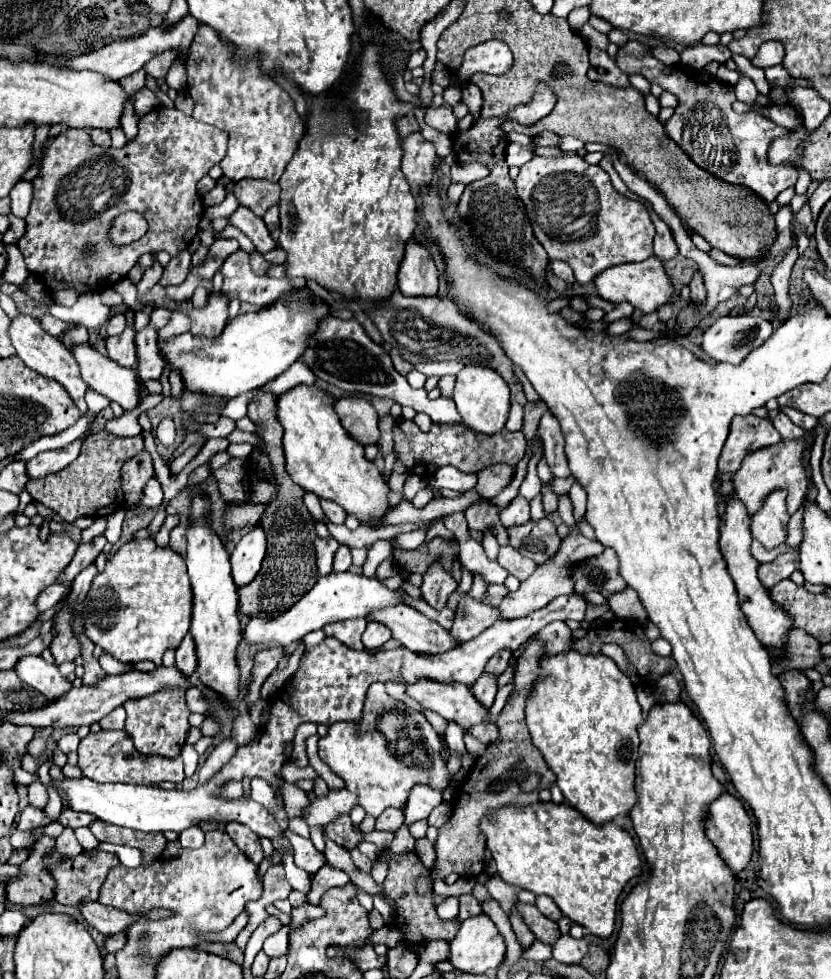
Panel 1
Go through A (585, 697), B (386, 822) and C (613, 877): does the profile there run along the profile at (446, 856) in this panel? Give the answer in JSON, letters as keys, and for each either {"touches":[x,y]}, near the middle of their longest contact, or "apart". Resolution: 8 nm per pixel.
{"A":{"touches":[528,728]},"B":"apart","C":{"touches":[497,810]}}

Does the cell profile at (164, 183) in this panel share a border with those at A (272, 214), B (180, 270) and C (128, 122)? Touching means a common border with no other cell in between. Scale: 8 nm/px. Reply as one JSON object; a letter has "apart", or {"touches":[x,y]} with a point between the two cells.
{"A":"apart","B":{"touches":[179,253]},"C":{"touches":[137,131]}}

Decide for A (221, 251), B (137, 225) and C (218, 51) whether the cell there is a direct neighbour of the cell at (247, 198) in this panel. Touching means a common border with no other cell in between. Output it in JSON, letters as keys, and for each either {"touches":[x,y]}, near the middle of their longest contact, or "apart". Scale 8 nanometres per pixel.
{"A":"apart","B":"apart","C":{"touches":[256,178]}}

